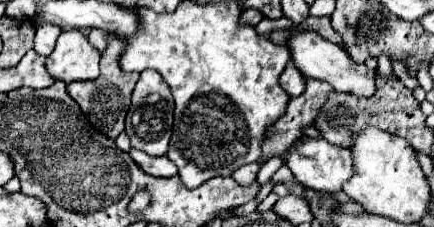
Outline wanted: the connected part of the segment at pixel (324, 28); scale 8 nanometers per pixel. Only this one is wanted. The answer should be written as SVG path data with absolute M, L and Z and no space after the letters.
M310 16L310 18L306 18L304 24L294 26L294 28L298 28L298 30L312 30L312 32L318 32L322 38L326 38L326 40L330 40L330 42L334 42L334 44L340 42L338 34L336 34L336 32L332 30L332 26L330 26L330 16L320 16L320 18Z

